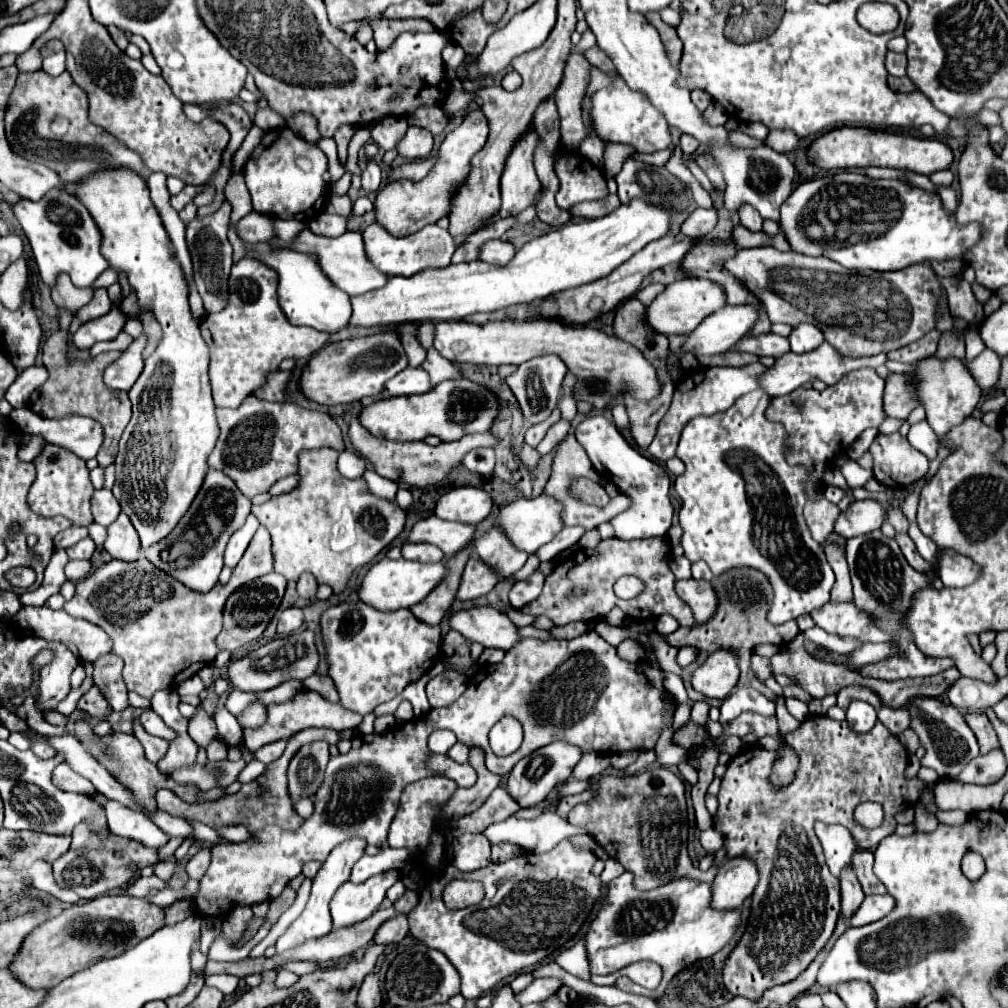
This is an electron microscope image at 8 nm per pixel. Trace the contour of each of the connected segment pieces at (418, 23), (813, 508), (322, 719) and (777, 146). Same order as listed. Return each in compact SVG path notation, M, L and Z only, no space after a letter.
M381 19L373 25L375 43L377 43L379 51L389 47L395 41L395 37L399 37L403 32L431 31L431 29L435 29L435 27L425 19Z
M819 489L815 503L807 503L805 519L807 519L807 525L811 529L811 535L819 543L833 531L835 519L839 517L839 513L841 513L841 509L823 497L823 489Z
M301 691L293 701L287 703L279 703L279 705L269 705L267 707L267 719L263 723L263 727L255 727L255 729L243 729L243 741L247 745L249 751L257 751L259 747L291 737L293 733L307 729L307 727L329 727L329 729L357 729L357 725L363 721L363 715L347 711L341 703L329 703L327 699L323 699L319 693L313 691Z
M775 129L775 131L771 131L767 135L765 143L771 149L779 151L779 153L789 153L789 151L793 151L799 145L799 135L795 135L795 131L787 131L787 129L779 131L779 129Z

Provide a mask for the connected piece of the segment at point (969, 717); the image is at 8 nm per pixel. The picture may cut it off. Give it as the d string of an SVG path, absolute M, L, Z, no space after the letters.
M967 713L965 721L973 729L973 733L977 735L981 753L987 753L987 751L993 751L995 747L1001 747L997 733L995 733L995 729L993 729L993 725L985 713Z

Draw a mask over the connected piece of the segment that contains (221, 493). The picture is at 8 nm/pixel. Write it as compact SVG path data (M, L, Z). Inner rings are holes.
M209 469L207 477L199 489L199 495L195 497L195 503L191 503L187 515L179 521L175 531L161 543L153 545L151 549L145 549L147 559L163 569L165 573L179 579L183 585L195 589L195 591L209 591L221 573L223 567L223 551L233 531L237 531L247 515L251 513L251 499L245 497L223 471ZM169 549L171 557L169 561L161 559L161 551Z

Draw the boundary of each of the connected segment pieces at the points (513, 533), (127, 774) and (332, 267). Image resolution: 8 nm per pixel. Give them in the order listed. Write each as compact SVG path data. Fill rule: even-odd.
M545 493L531 499L517 499L501 509L499 525L503 527L505 535L515 543L515 547L527 553L535 553L539 547L555 539L555 535L563 529L563 503L559 503L555 497L549 497Z
M73 713L73 721L75 721L75 733L79 739L85 741L85 749L103 765L107 767L117 781L121 781L123 785L127 785L133 795L139 799L139 803L143 803L145 807L155 807L155 793L159 787L173 787L175 783L171 781L169 775L157 771L157 765L153 765L151 761L147 761L145 751L139 743L139 739L135 739L135 735L123 735L123 733L115 733L113 737L105 735L105 737L93 737L91 729L93 723L89 717Z
M303 231L291 249L301 251L301 253L305 253L305 251L317 253L323 273L327 277L331 277L331 281L341 291L345 291L349 297L357 297L357 295L375 291L375 289L383 287L389 279L389 275L383 275L383 271L375 271L375 267L371 267L371 261L367 259L367 253L363 247L363 235L357 231L345 231L341 237L335 237L335 239L319 237L319 235L313 235L311 231Z

